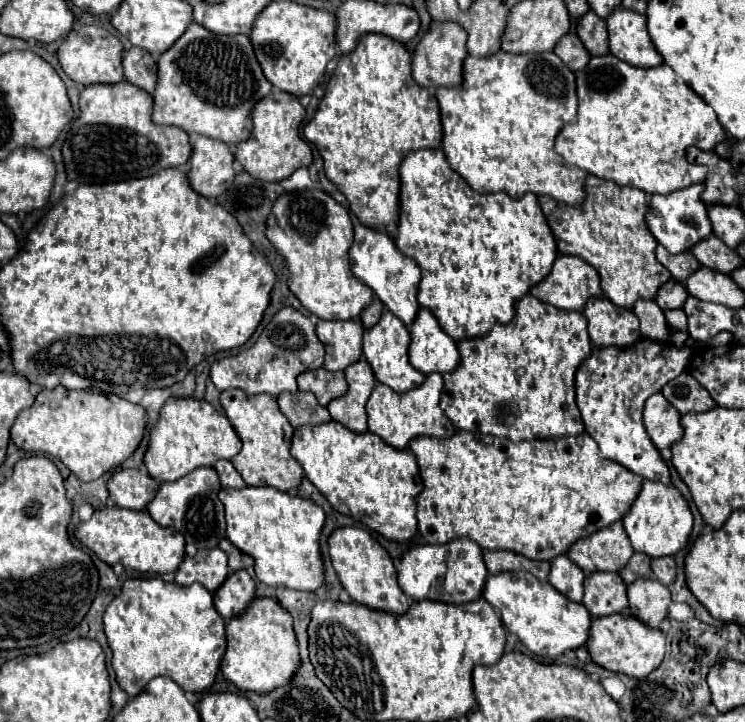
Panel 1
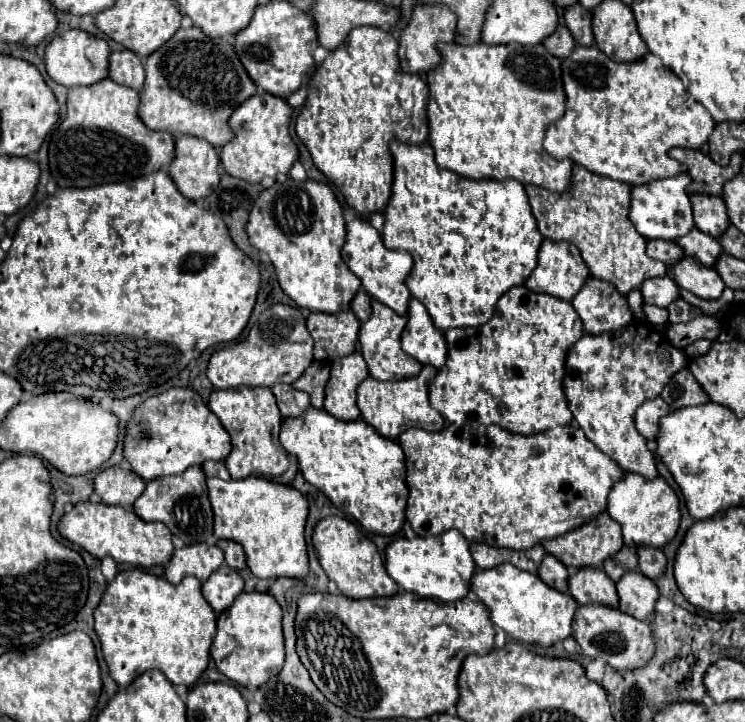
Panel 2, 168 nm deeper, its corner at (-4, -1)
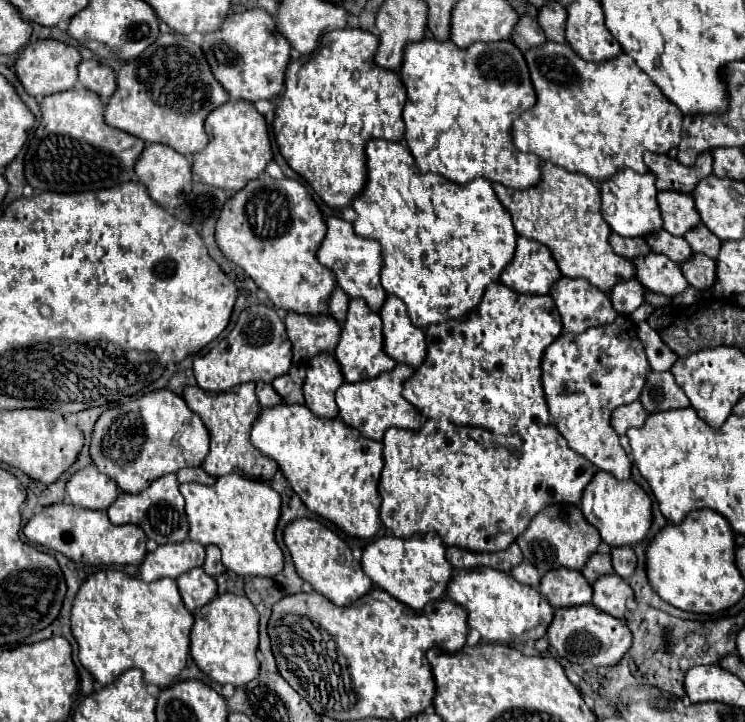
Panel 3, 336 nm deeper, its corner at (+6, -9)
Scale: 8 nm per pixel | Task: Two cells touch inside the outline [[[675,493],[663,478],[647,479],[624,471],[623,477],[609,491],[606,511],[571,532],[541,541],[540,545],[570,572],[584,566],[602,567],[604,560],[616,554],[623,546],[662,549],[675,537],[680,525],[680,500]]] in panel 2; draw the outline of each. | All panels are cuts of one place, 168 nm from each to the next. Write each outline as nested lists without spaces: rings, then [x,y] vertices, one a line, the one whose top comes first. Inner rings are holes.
[[[624,471],[607,498],[607,514],[621,526],[624,546],[652,546],[662,549],[675,537],[681,513],[677,495],[663,478],[647,479],[639,474]]]
[[[604,511],[579,528],[561,536],[541,541],[540,545],[543,546],[547,554],[557,558],[567,567],[568,571],[572,572],[584,566],[602,567],[604,560],[612,554],[616,554],[624,546],[624,543],[620,524],[613,520],[607,511]]]

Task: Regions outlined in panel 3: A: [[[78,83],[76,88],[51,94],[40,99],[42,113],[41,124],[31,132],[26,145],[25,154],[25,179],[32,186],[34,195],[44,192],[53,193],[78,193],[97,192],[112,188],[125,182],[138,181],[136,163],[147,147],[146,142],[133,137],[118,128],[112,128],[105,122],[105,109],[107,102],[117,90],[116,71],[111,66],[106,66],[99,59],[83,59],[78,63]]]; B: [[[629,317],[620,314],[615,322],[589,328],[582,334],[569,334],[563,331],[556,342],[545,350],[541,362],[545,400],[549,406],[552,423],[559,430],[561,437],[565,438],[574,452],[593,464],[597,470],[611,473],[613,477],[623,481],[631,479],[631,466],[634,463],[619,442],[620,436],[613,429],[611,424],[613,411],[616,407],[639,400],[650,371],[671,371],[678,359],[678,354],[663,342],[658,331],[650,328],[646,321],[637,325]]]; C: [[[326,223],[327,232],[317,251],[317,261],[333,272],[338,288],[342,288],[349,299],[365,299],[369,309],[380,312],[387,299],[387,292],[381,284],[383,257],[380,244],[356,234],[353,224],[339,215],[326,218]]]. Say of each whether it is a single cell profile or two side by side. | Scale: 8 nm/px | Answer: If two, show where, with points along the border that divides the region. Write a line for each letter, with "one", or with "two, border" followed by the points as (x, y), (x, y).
A: two, border (79, 84), (95, 92), (106, 102)
B: two, border (637, 325), (636, 335), (644, 347), (647, 361), (652, 370)
C: one

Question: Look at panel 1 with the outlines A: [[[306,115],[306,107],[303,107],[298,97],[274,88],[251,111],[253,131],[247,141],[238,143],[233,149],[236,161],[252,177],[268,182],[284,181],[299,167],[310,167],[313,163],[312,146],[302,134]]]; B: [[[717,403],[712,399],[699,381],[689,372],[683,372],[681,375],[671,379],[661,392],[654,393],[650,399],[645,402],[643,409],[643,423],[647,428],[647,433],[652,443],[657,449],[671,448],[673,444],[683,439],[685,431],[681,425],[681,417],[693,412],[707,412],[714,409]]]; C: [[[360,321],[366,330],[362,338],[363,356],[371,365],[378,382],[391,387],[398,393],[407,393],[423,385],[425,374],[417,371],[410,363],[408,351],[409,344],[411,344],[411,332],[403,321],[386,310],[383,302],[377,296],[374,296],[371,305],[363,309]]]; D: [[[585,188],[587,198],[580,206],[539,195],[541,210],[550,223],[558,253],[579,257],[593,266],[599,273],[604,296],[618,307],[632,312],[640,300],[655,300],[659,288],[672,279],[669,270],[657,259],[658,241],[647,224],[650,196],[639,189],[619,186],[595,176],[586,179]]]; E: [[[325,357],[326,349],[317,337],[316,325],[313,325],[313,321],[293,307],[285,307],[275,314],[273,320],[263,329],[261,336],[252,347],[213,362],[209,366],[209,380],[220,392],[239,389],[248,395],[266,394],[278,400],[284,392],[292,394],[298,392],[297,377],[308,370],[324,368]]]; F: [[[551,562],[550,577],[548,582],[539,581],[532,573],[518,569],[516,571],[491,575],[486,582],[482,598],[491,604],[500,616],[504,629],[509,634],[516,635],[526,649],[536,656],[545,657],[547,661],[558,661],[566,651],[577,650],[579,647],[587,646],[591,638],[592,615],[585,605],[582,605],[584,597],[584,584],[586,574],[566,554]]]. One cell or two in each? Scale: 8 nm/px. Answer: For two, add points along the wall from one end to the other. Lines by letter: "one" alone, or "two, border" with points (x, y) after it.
A: one
B: two, border (659, 392), (670, 404), (682, 415)
C: two, border (385, 309), (378, 321), (366, 330)
D: one
E: one
F: two, border (548, 581), (565, 596), (581, 603)

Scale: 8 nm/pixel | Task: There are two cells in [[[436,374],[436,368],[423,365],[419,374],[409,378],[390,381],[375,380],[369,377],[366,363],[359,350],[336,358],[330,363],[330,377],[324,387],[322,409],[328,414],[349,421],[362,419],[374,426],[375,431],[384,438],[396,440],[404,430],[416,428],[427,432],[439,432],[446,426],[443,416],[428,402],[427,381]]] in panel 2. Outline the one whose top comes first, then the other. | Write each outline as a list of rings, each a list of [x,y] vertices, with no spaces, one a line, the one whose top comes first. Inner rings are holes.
[[[359,350],[333,360],[330,363],[330,377],[324,387],[322,409],[339,420],[360,419],[356,391],[357,386],[367,377],[367,366]]]
[[[423,365],[419,374],[409,378],[394,379],[390,381],[364,378],[357,386],[356,405],[360,410],[360,419],[374,426],[375,431],[384,438],[396,440],[404,430],[416,428],[427,432],[439,432],[446,426],[443,416],[428,402],[427,381],[436,374],[436,368]]]

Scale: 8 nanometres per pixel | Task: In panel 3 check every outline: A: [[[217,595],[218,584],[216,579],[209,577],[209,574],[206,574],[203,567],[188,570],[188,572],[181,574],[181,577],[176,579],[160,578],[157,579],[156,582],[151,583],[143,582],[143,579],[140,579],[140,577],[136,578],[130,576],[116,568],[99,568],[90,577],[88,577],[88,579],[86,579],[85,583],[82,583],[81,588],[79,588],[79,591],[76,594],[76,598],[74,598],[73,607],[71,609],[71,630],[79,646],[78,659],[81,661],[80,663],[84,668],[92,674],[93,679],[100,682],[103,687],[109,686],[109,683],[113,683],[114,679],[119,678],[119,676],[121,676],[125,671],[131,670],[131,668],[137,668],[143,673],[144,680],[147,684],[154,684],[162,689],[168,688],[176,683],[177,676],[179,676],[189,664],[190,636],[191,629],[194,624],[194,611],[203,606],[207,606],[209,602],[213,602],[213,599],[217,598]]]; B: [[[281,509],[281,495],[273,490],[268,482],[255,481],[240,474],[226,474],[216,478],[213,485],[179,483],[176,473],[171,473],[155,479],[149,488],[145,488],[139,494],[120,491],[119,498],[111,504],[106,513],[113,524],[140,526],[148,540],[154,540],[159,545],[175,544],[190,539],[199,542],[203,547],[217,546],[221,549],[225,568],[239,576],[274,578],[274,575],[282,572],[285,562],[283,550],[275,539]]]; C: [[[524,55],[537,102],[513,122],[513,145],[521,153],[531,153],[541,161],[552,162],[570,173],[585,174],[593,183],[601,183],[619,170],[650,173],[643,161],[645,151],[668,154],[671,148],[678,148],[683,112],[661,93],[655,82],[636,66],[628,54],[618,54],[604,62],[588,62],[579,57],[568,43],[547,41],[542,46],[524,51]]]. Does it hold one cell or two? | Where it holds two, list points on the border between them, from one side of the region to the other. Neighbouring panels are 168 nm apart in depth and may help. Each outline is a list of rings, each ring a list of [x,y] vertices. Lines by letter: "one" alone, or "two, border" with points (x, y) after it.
A: two, border (176, 579), (176, 586), (181, 601), (193, 613)
B: two, border (180, 483), (179, 491), (184, 500), (184, 512), (189, 525), (188, 538)
C: one

